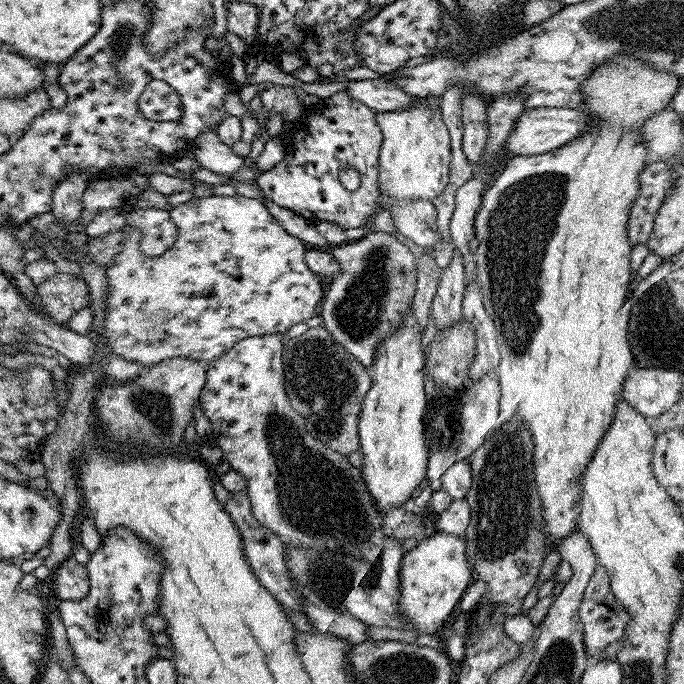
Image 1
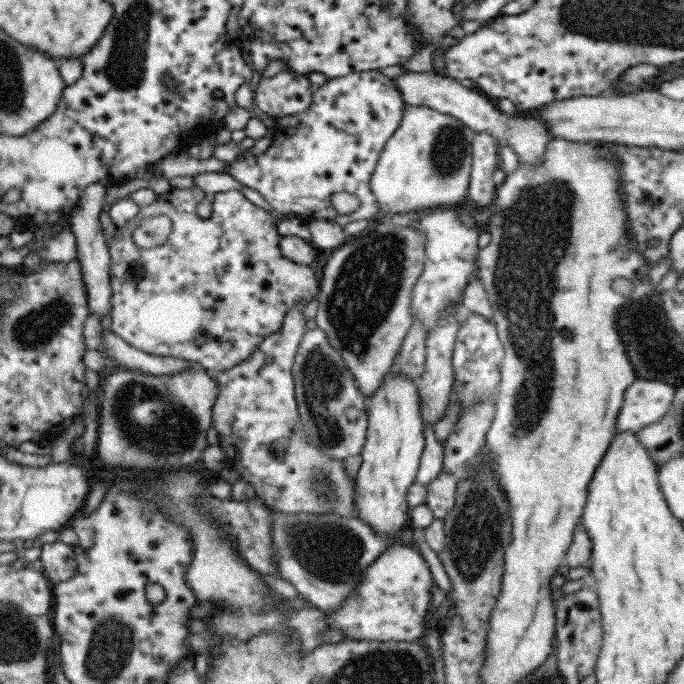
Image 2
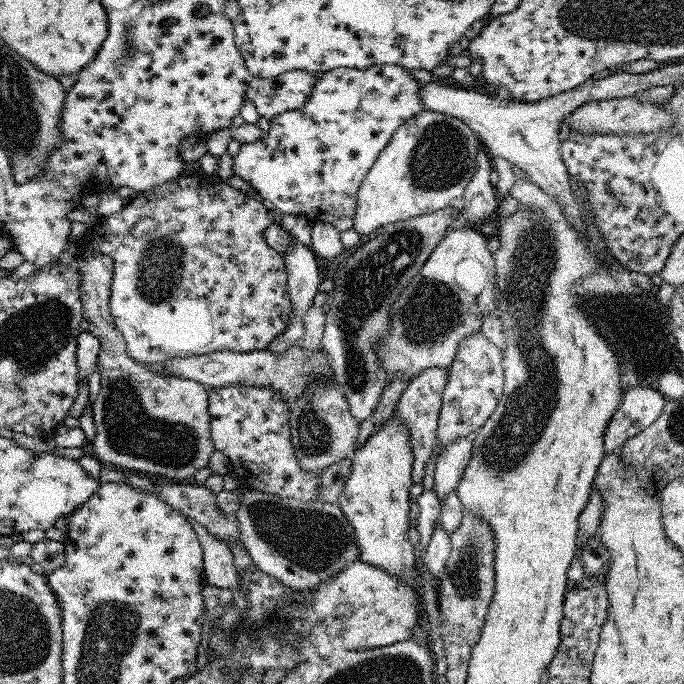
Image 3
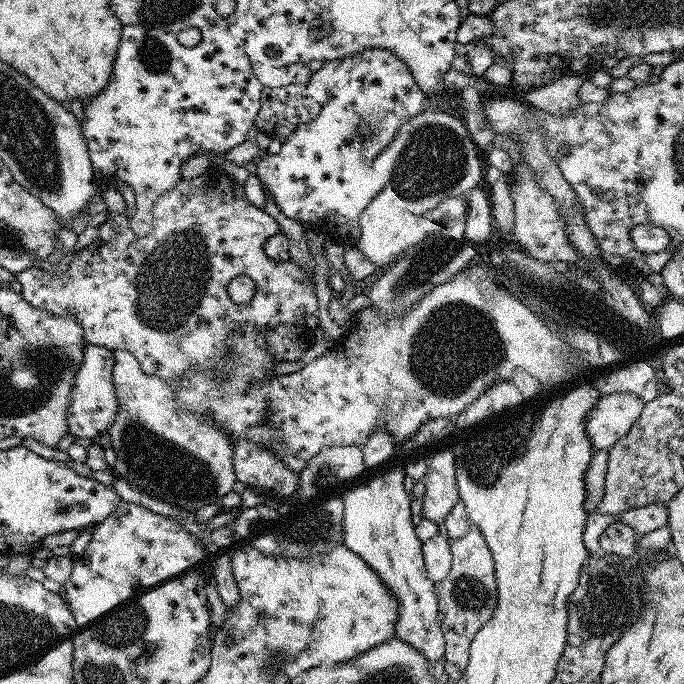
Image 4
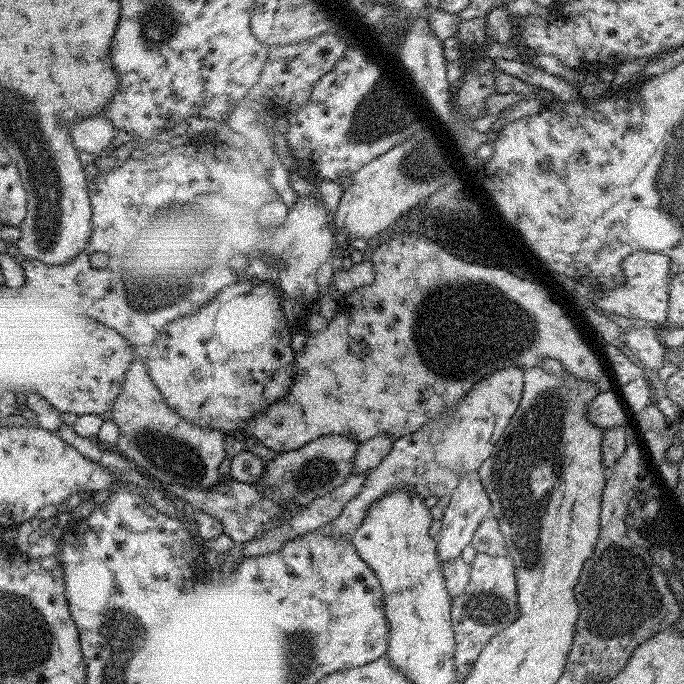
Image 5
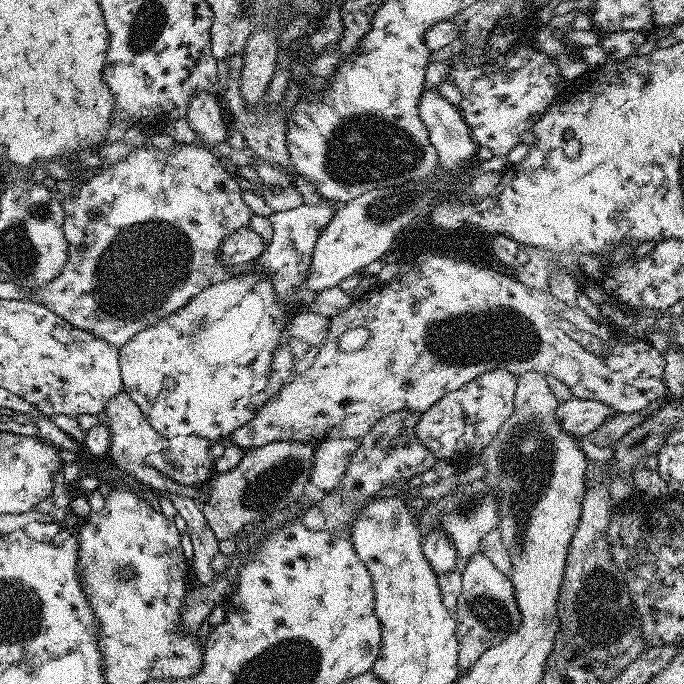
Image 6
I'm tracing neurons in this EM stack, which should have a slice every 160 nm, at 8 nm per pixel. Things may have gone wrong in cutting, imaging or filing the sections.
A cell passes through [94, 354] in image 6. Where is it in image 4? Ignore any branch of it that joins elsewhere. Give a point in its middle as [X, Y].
[93, 404]

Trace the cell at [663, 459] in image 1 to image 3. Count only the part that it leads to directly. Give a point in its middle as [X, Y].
[682, 502]

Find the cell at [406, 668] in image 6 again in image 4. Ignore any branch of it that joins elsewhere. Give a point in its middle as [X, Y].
[377, 526]

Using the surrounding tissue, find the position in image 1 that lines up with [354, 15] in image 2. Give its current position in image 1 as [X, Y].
[336, 27]

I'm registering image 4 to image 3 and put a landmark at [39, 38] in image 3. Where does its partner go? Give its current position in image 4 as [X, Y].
[50, 49]

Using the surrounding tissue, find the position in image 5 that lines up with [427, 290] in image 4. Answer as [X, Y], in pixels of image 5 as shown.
[418, 248]

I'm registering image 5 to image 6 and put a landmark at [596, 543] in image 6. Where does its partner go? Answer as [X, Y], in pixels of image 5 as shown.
[608, 529]

